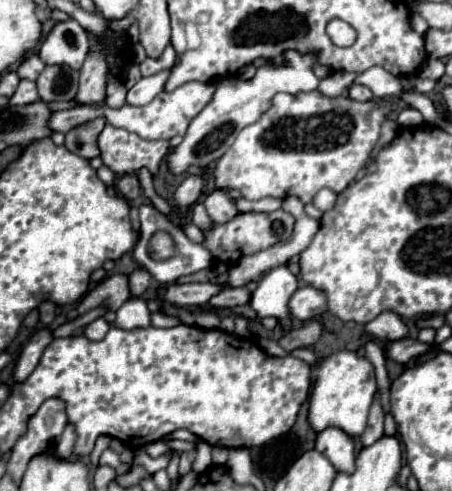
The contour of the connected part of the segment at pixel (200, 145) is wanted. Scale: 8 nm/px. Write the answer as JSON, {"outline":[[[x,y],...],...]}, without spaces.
{"outline":[[[285,50],[283,62],[267,60],[263,66],[257,68],[255,76],[251,80],[221,80],[217,84],[217,90],[213,94],[213,100],[193,118],[193,122],[187,128],[187,134],[183,142],[171,150],[167,156],[169,170],[173,174],[183,174],[189,166],[205,168],[215,164],[235,142],[237,134],[257,122],[269,108],[271,100],[279,92],[287,92],[291,96],[297,96],[301,92],[313,92],[319,86],[319,78],[315,76],[313,68],[319,60],[319,52],[299,52],[299,50]]]}

